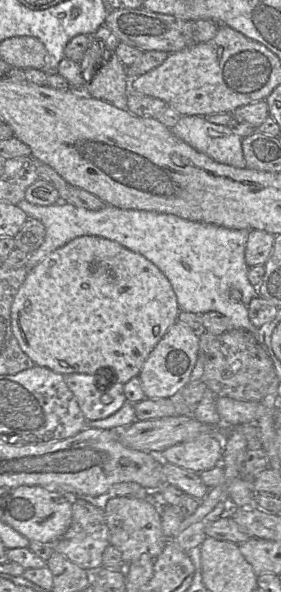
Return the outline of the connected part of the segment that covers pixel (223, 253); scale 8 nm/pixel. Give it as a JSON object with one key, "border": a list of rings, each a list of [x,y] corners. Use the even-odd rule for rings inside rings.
{"border":[[[23,199],[17,205],[29,218],[40,220],[46,229],[43,243],[28,259],[28,271],[50,253],[77,237],[103,237],[141,254],[152,262],[169,280],[181,311],[198,315],[210,311],[219,312],[229,319],[230,329],[246,330],[262,344],[261,330],[251,323],[248,316],[248,305],[258,295],[257,287],[248,280],[249,266],[245,261],[249,230],[228,229],[214,224],[189,221],[172,214],[126,210],[111,205],[105,205],[97,211],[75,207],[63,201],[40,206]],[[231,289],[241,292],[241,301],[234,302],[230,299]]]}

